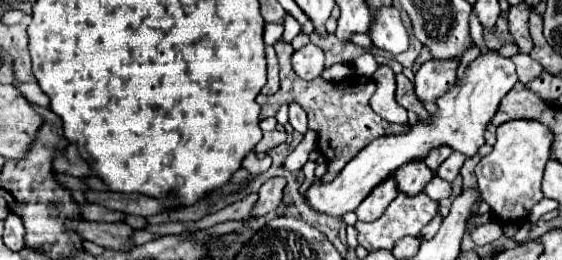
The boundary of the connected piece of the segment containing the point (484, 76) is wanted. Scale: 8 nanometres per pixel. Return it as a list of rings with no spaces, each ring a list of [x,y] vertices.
[[[487,52],[477,56],[471,66],[465,70],[465,76],[459,84],[453,84],[451,90],[447,90],[439,100],[439,112],[437,116],[431,116],[431,124],[417,122],[409,132],[399,134],[399,136],[383,136],[369,146],[365,146],[343,170],[341,174],[329,182],[313,182],[309,190],[305,192],[305,198],[309,198],[309,206],[327,216],[343,216],[349,210],[355,210],[365,196],[387,176],[391,176],[401,164],[409,160],[419,160],[425,158],[427,152],[433,146],[447,144],[457,152],[463,152],[465,156],[475,156],[479,146],[485,144],[483,132],[489,120],[493,118],[501,98],[511,90],[511,86],[517,82],[515,66],[509,58]]]

